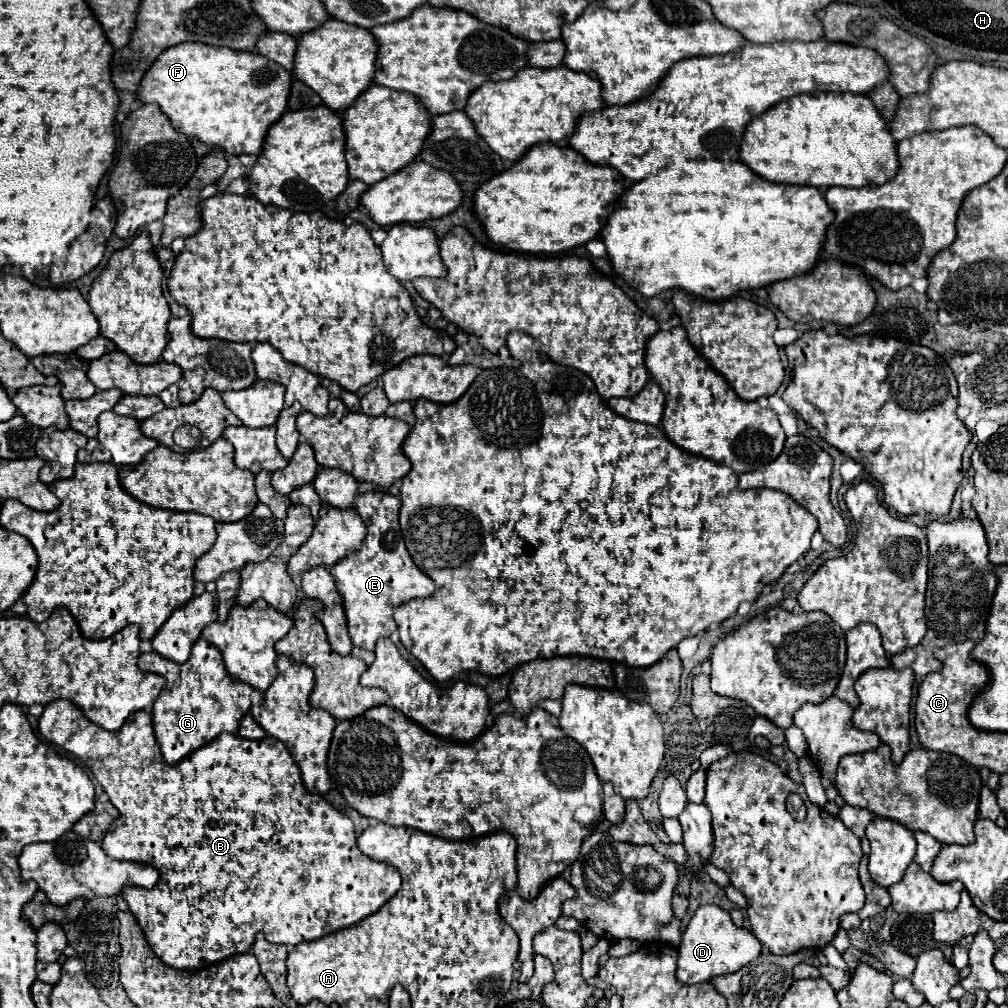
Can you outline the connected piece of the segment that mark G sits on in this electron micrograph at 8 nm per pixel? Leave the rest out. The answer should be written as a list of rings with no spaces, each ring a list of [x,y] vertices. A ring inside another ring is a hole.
[[[199,639],[193,645],[191,657],[181,665],[161,657],[155,651],[141,653],[137,665],[141,671],[151,671],[167,679],[165,687],[153,703],[153,729],[163,757],[169,765],[179,763],[183,757],[195,749],[201,749],[223,731],[237,733],[241,717],[249,713],[253,703],[263,701],[261,691],[233,679],[227,673],[219,649],[205,639]]]

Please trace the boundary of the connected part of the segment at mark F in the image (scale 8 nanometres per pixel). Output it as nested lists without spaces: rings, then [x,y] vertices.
[[[183,41],[171,49],[165,49],[143,75],[137,99],[141,103],[155,103],[167,115],[171,125],[187,137],[195,137],[209,147],[219,147],[231,155],[257,155],[263,149],[263,139],[271,123],[275,123],[287,107],[291,89],[291,73],[275,61],[257,53],[233,51],[221,45],[203,45]]]

